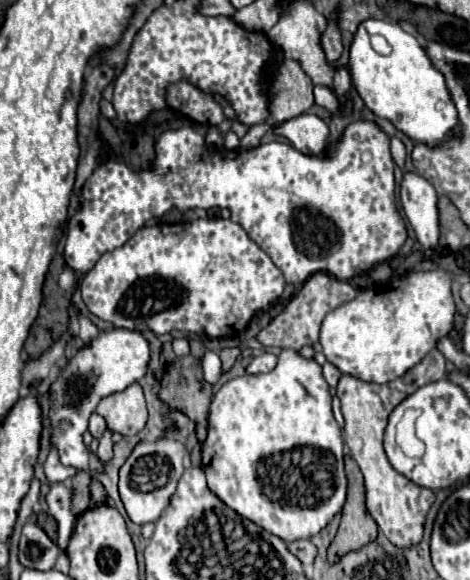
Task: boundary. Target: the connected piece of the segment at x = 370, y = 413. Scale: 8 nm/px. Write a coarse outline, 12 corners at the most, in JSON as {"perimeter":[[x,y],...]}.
{"perimeter":[[437,349],[385,385],[343,375],[343,439],[367,511],[399,549],[421,543],[431,489],[397,473],[387,417],[445,377]]}

